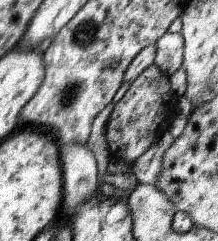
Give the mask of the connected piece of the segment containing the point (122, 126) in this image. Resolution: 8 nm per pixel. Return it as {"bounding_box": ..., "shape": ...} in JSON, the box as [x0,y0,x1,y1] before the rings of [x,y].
{"bounding_box":[106,63,179,165],"shape":[[[154,63],[147,66],[131,83],[125,95],[114,105],[106,125],[107,145],[119,145],[117,158],[127,159],[131,165],[139,156],[142,156],[151,144],[168,129],[169,124],[179,114],[178,96],[171,89],[170,76],[160,70]]]}

